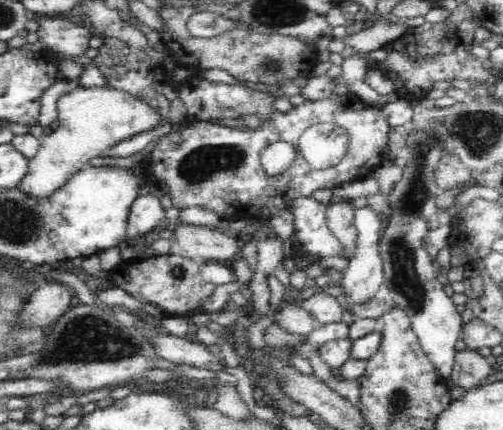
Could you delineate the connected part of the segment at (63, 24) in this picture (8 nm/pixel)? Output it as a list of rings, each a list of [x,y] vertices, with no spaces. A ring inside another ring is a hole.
[[[40,18],[38,36],[40,42],[46,44],[52,52],[60,52],[64,56],[82,56],[90,46],[90,38],[96,36],[92,30],[82,28],[70,20],[62,18]]]

